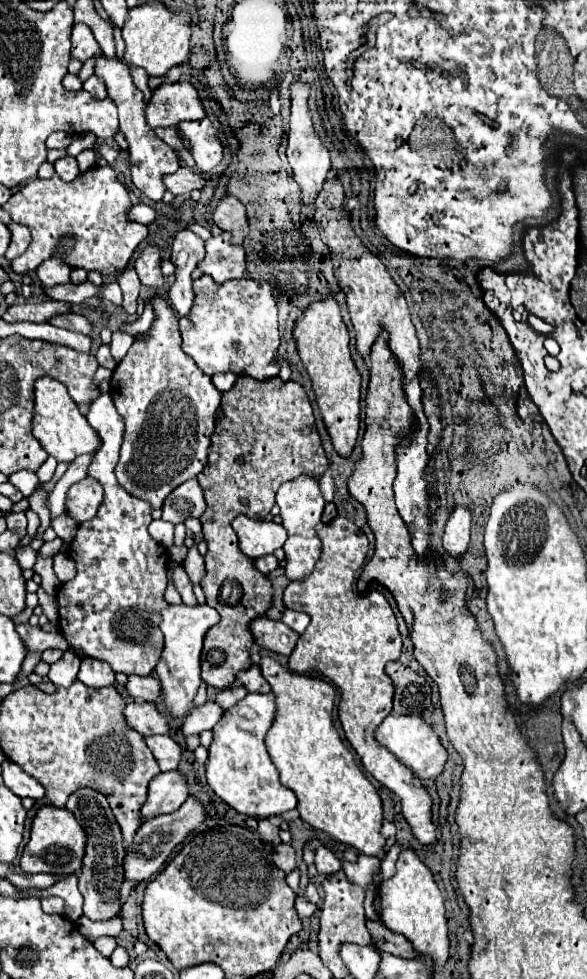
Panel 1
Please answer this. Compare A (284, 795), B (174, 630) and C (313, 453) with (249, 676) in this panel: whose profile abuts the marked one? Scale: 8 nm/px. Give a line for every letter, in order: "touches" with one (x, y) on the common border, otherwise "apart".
A: touches (259, 692)
B: apart
C: touches (241, 670)

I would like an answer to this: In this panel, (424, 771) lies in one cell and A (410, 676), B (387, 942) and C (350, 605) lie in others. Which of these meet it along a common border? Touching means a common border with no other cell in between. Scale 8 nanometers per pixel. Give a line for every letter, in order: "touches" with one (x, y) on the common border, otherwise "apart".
A: touches (406, 714)
B: apart
C: touches (391, 753)

